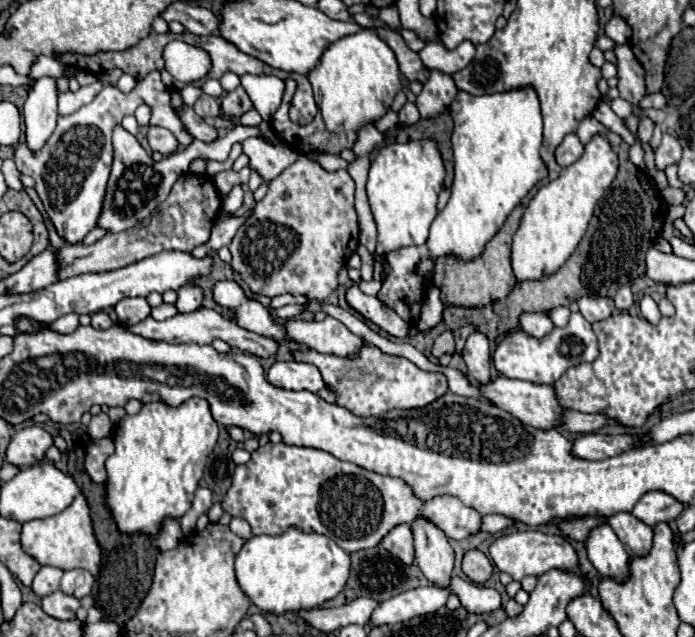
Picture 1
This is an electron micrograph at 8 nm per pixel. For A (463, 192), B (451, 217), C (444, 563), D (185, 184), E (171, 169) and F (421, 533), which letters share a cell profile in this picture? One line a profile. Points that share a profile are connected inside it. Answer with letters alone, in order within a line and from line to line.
A B
C F
D
E

